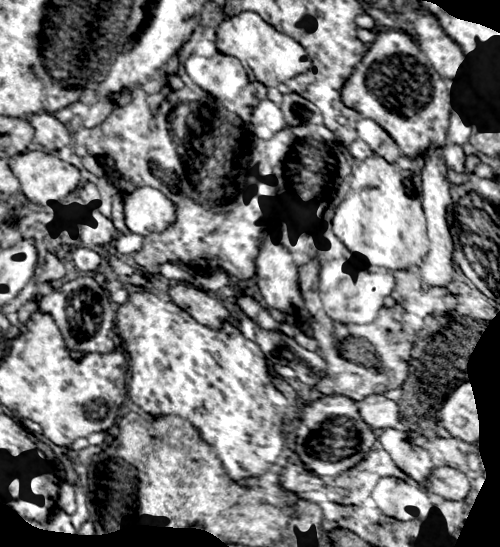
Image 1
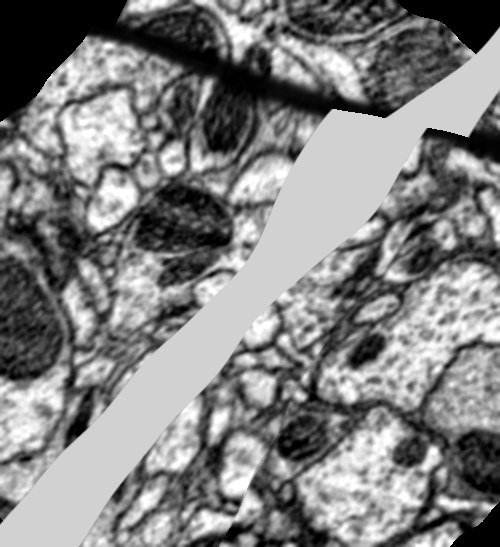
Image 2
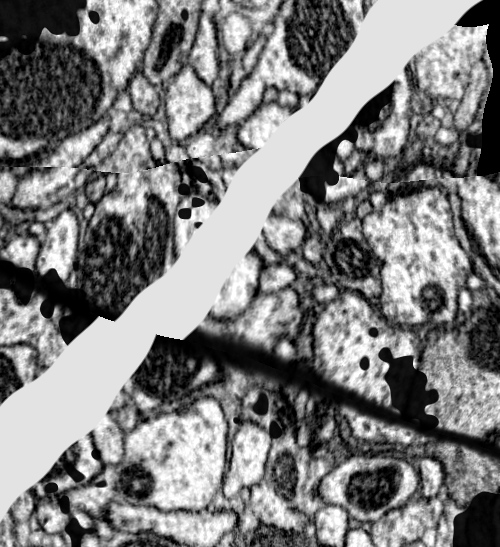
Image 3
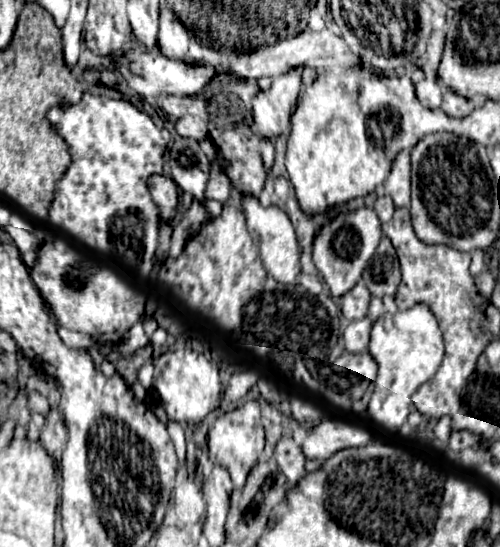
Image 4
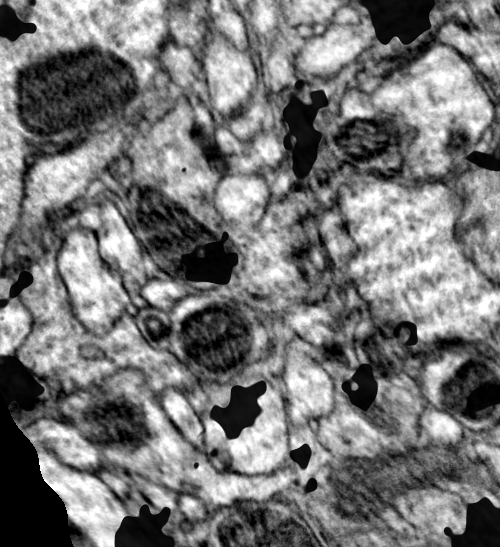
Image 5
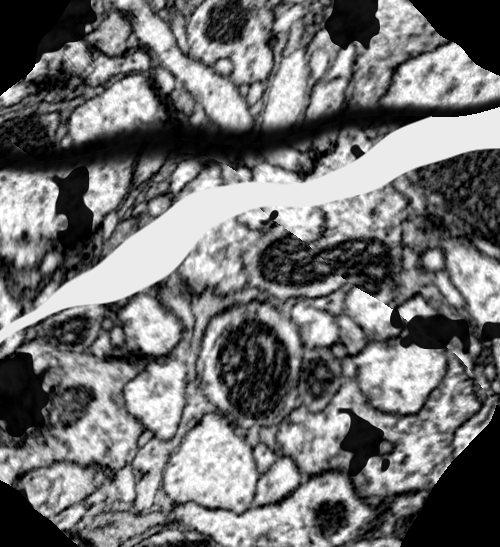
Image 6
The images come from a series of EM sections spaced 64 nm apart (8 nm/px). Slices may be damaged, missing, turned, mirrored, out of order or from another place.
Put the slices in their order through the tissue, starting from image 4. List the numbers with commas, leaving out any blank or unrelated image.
4, 2, 3, 1, 5, 6

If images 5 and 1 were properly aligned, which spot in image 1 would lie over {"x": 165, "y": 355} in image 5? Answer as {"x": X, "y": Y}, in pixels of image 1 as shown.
{"x": 328, "y": 120}

